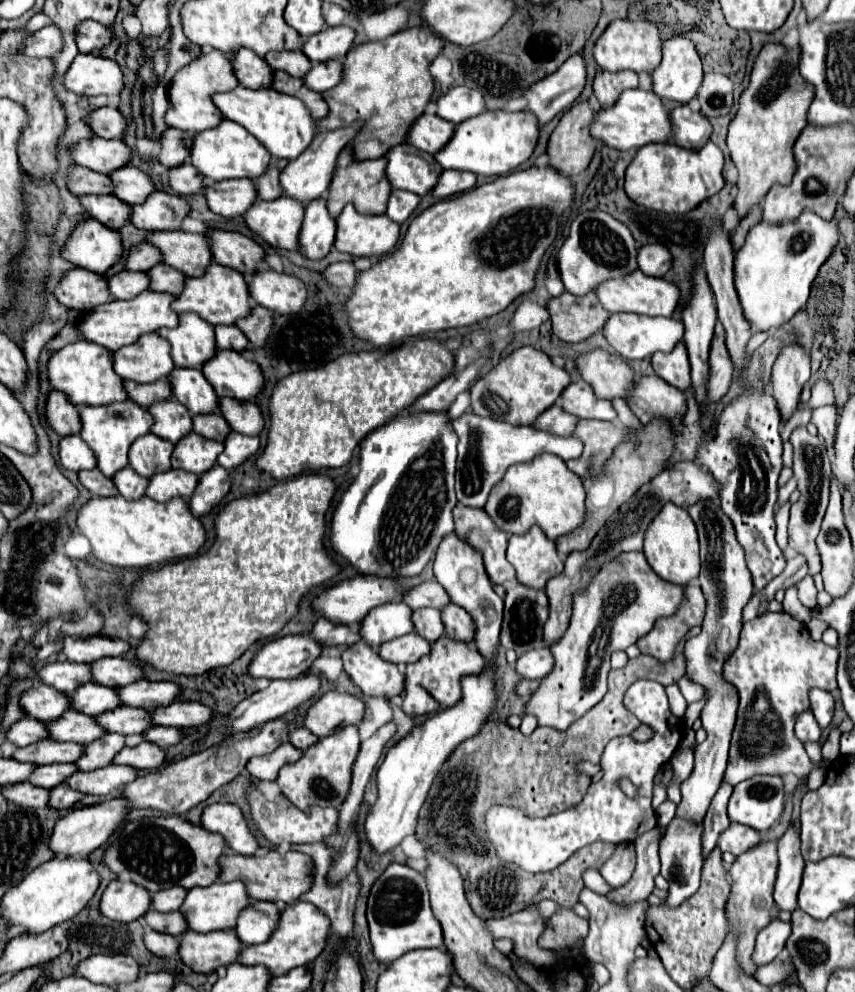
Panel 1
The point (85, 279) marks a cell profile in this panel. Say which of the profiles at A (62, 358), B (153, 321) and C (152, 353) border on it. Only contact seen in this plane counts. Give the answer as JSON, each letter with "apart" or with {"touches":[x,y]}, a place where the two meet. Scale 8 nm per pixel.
{"A":"apart","B":{"touches":[98,305]},"C":"apart"}

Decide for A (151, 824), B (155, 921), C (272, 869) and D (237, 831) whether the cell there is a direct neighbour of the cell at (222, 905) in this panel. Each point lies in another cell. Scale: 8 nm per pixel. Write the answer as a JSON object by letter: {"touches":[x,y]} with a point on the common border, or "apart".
{"A":{"touches":[203,886]},"B":{"touches":[184,918]},"C":{"touches":[241,882]},"D":"apart"}

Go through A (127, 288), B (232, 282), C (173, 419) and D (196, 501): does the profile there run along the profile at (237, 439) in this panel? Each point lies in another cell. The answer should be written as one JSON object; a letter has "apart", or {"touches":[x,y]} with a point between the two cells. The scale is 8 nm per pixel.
{"A":"apart","B":"apart","C":"apart","D":{"touches":[224,467]}}

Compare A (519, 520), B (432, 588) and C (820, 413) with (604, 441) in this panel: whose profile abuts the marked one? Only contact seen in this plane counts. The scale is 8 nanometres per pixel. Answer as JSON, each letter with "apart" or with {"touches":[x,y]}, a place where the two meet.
{"A":{"touches":[570,470]},"B":"apart","C":"apart"}

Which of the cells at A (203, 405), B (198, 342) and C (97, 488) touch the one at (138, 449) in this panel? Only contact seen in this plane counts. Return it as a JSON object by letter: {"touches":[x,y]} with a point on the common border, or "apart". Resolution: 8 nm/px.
{"A":"apart","B":"apart","C":"apart"}

